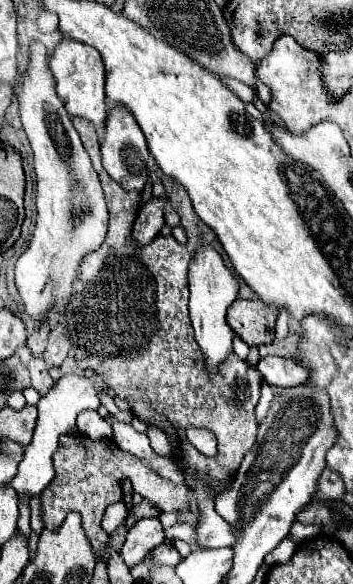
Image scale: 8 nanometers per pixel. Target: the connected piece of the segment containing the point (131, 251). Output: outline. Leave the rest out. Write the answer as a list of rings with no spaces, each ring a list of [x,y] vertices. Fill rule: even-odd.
[[[73,120],[75,130],[81,136],[81,142],[91,156],[93,168],[99,174],[99,180],[103,184],[103,192],[107,196],[111,220],[109,220],[109,232],[105,238],[105,244],[85,256],[81,262],[81,282],[85,284],[81,292],[75,294],[73,302],[67,308],[67,330],[69,340],[75,346],[75,358],[81,370],[95,370],[105,376],[107,386],[119,396],[127,398],[131,404],[133,414],[143,420],[145,424],[159,426],[163,432],[167,432],[175,462],[181,466],[181,470],[195,470],[201,474],[207,474],[215,480],[231,480],[235,474],[235,468],[241,464],[237,456],[245,456],[255,438],[257,438],[257,420],[255,420],[255,406],[261,398],[261,374],[251,368],[247,362],[237,358],[235,354],[229,356],[225,364],[221,364],[221,372],[217,374],[217,380],[209,380],[209,374],[205,372],[205,366],[201,364],[201,350],[197,348],[197,342],[193,340],[193,326],[187,312],[187,298],[189,298],[189,282],[187,282],[187,270],[191,262],[191,254],[187,246],[177,244],[171,236],[157,236],[147,246],[133,244],[131,238],[131,226],[137,216],[139,192],[125,192],[117,182],[111,180],[111,176],[101,166],[101,152],[99,152],[99,138],[97,132],[93,132],[93,126],[87,120]],[[185,428],[207,428],[217,438],[217,456],[207,458],[199,454],[185,438]]]

